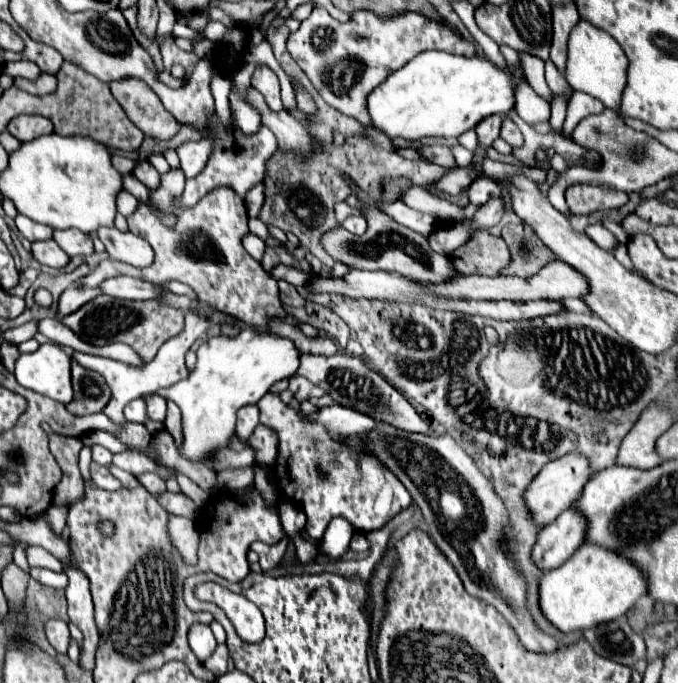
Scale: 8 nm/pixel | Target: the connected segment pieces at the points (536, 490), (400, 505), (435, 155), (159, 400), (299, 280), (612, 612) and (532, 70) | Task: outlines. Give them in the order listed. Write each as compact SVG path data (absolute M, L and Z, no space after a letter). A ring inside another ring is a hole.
M568 453L556 461L546 463L544 469L538 473L538 477L534 477L534 481L530 483L530 487L524 495L534 521L538 525L548 525L558 517L558 513L562 513L570 505L574 505L578 501L578 497L582 495L582 489L584 489L586 481L590 479L590 475L592 475L592 469L590 469L588 457L584 457L580 453Z
M266 393L258 401L258 409L260 423L278 435L278 467L274 473L278 479L274 481L276 491L302 505L306 513L304 533L308 537L320 541L326 525L334 517L348 519L358 531L380 529L410 505L410 493L386 465L378 463L376 457L370 457L366 449L356 453L348 447L348 439L362 437L374 429L376 421L372 417L342 405L320 407L316 413L302 415L272 393ZM318 469L322 469L326 477L320 477Z
M420 145L416 149L424 159L440 165L440 167L448 167L454 165L454 157L450 153L450 149L446 145Z
M146 395L146 403L148 403L148 417L162 423L166 419L166 399L160 395Z
M286 265L276 267L270 275L272 275L274 279L284 279L284 281L296 285L296 287L302 287L302 283L308 283L308 279L310 279L308 273L298 271L298 269L294 269L294 267L286 267Z
M584 543L562 567L550 569L540 579L540 607L544 615L564 633L596 627L624 615L634 603L648 595L646 573L614 549Z
M524 53L522 57L520 57L520 61L522 61L522 67L524 67L524 71L526 71L526 81L528 81L528 85L538 93L538 97L542 97L546 103L552 103L552 93L550 93L550 89L548 89L548 85L546 85L546 81L544 81L544 61L542 59L538 59L538 57L534 57L534 55L528 55L528 53Z

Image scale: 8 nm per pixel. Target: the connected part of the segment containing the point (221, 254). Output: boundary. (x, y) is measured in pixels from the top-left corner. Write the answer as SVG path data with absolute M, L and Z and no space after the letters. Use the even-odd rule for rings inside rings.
M172 169L170 173L162 175L160 187L150 193L152 201L162 211L174 213L178 217L178 223L174 229L166 229L158 221L156 213L150 211L146 205L140 205L138 211L128 217L129 230L142 239L146 239L150 247L154 249L154 263L150 267L138 269L138 267L118 263L118 261L102 261L88 277L80 279L78 285L98 287L102 281L110 277L118 277L118 275L138 277L138 279L144 279L156 285L164 285L172 279L178 279L190 285L202 303L208 303L212 309L222 311L224 315L232 315L244 325L268 327L270 317L286 317L286 311L278 297L276 281L242 247L242 237L248 233L248 215L246 215L244 201L232 189L218 187L214 193L208 193L198 205L184 209L176 203L176 199L182 197L182 183L184 183L184 173ZM196 235L208 237L212 251L214 251L210 257L208 253L196 255L190 249L192 237Z

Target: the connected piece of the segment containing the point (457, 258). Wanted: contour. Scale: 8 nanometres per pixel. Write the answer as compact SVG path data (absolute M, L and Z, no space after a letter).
M478 231L462 249L458 249L452 261L464 275L478 273L498 277L500 271L510 263L510 251L502 237L492 237L488 231Z

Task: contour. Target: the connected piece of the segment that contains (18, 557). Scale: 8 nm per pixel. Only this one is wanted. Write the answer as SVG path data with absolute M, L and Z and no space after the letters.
M19 543L13 553L13 561L16 563L22 570L29 572L30 567L26 557L26 548L28 544Z

